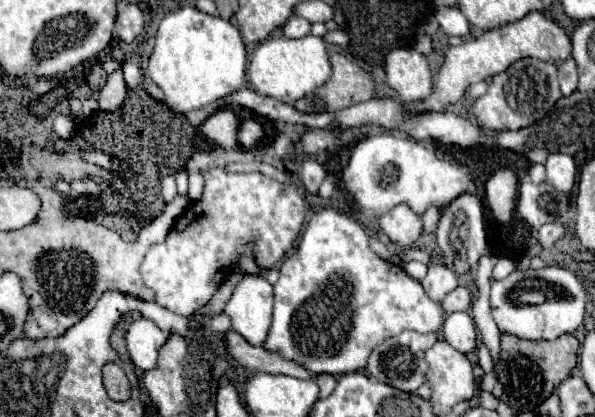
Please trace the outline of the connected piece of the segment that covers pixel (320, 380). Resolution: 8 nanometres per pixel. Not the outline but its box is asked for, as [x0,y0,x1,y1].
[317,374,337,398]

